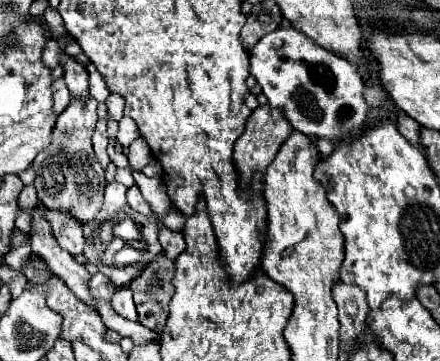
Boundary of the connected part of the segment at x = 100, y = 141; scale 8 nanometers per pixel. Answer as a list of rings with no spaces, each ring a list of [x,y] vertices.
[[[99,120],[95,134],[93,134],[93,150],[95,156],[101,164],[101,168],[107,168],[107,164],[111,162],[109,154],[107,154],[107,144],[109,144],[109,136],[107,136],[107,120]]]

